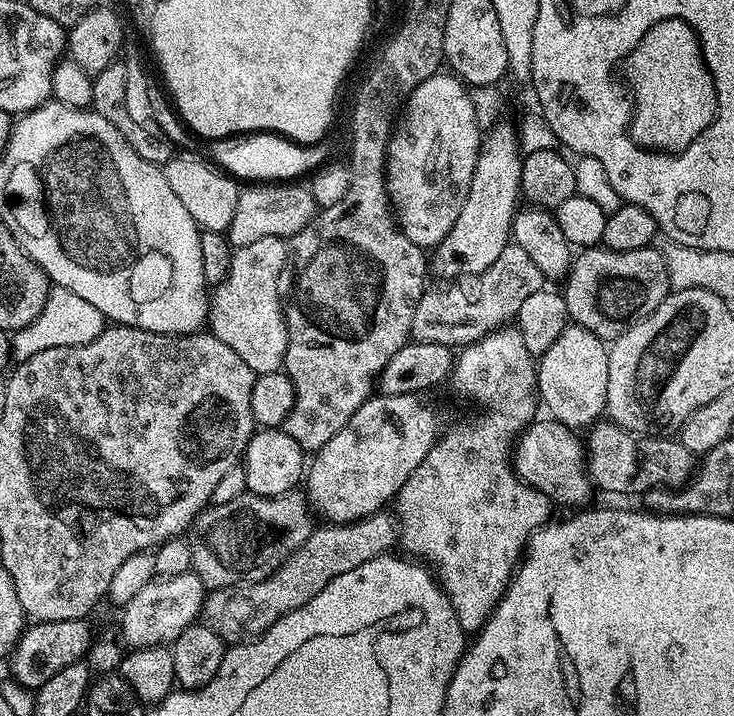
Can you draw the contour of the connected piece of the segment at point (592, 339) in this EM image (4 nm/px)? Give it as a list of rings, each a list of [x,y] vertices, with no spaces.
[[[569,324],[554,345],[539,357],[537,393],[553,419],[573,430],[582,430],[594,424],[605,413],[606,382],[609,381],[607,349],[605,341],[590,331],[580,325]]]

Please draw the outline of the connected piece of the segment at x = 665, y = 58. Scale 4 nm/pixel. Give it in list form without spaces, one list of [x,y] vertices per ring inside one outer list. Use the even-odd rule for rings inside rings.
[[[660,20],[657,24],[653,24],[650,30],[646,30],[646,34],[636,46],[634,50],[626,57],[626,68],[628,64],[628,76],[626,75],[626,84],[630,89],[630,95],[634,105],[632,114],[632,123],[630,125],[630,135],[635,144],[639,144],[641,148],[649,150],[659,150],[662,152],[671,152],[673,154],[686,150],[686,146],[690,146],[697,138],[704,133],[706,129],[716,120],[716,87],[712,81],[712,71],[706,66],[704,61],[704,51],[700,48],[700,40],[696,37],[696,32],[684,20]]]

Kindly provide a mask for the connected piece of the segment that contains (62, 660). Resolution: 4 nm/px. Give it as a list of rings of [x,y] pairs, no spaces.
[[[87,619],[29,623],[10,653],[11,679],[23,688],[35,690],[41,688],[46,682],[50,682],[50,678],[58,674],[58,670],[66,670],[66,666],[81,661],[94,639],[94,632],[88,629],[88,623]]]

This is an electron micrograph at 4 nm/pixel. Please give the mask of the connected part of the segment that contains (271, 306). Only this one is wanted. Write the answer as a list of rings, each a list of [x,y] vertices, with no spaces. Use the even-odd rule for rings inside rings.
[[[281,237],[258,238],[258,242],[250,242],[250,246],[242,246],[231,253],[228,261],[228,273],[224,275],[224,281],[215,285],[210,296],[208,306],[207,323],[213,336],[217,336],[250,370],[254,373],[278,372],[283,369],[284,355],[288,345],[288,327],[284,321],[284,309],[282,307],[282,284],[280,288],[280,276],[285,275],[288,263],[288,246]]]

